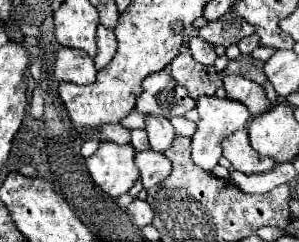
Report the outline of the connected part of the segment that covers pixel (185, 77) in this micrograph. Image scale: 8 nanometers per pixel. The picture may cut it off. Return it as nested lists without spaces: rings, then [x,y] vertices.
[[[182,49],[178,57],[170,63],[170,75],[176,83],[188,89],[188,95],[192,99],[198,99],[202,95],[214,95],[220,87],[220,75],[214,67],[206,67],[192,59],[188,49]]]

